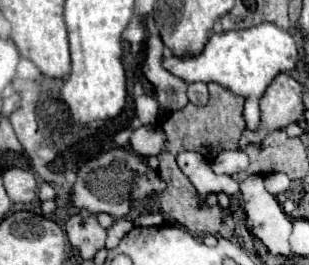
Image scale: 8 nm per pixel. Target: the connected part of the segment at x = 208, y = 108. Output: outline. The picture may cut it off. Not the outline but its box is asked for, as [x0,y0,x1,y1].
[163,83,245,161]

